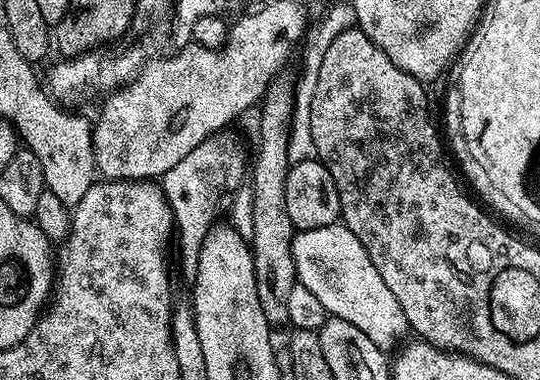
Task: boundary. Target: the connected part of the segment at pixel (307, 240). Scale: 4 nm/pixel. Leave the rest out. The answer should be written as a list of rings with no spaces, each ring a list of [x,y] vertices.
[[[337,223],[326,227],[299,230],[292,239],[292,254],[296,268],[296,281],[302,287],[306,287],[306,291],[310,291],[310,295],[315,295],[322,302],[325,314],[354,324],[359,331],[368,335],[378,348],[385,351],[391,350],[391,345],[403,333],[409,332],[408,320],[398,299],[394,299],[394,295],[390,291],[390,287],[386,287],[382,275],[378,275],[374,263],[370,263],[370,259],[366,255],[366,247],[362,247],[362,243],[358,243],[358,239],[348,230],[347,225]]]

